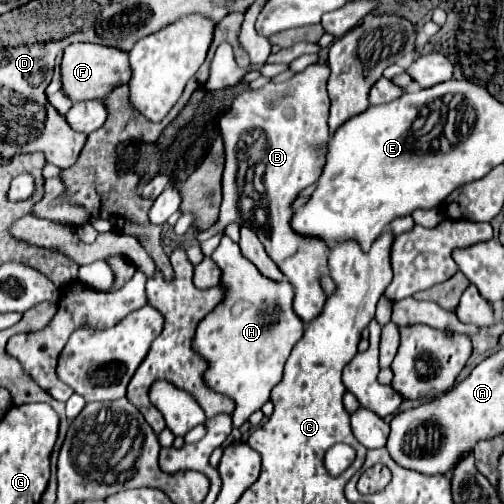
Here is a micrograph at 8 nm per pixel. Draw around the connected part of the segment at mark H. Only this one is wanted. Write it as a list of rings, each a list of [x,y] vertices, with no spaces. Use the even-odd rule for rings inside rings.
[[[226,234],[214,250],[212,260],[222,270],[220,288],[224,290],[224,298],[198,322],[192,348],[208,364],[204,384],[234,400],[236,410],[232,414],[232,424],[240,428],[252,412],[260,410],[270,400],[270,392],[282,380],[284,364],[294,344],[304,334],[304,324],[296,318],[292,308],[292,284],[288,280],[272,282],[264,278],[264,274],[244,258],[240,246]]]

